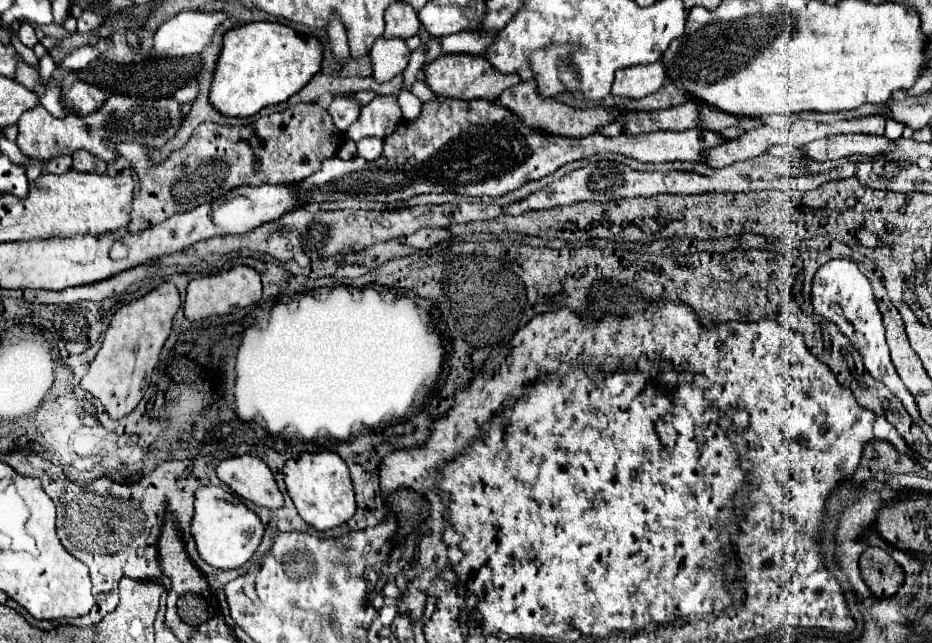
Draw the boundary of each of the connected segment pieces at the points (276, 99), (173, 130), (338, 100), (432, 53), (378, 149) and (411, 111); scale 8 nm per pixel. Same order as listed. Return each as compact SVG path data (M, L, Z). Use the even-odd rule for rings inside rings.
M251 22L239 28L233 28L223 38L221 56L213 76L213 86L209 92L211 104L225 116L253 116L261 108L285 102L289 96L297 94L321 68L323 62L323 44L317 38L303 38L299 32L285 24L277 22Z
M111 94L97 112L87 116L67 116L63 120L51 116L43 106L23 112L19 118L19 138L17 146L23 154L33 158L49 160L53 156L71 156L75 150L85 148L105 162L115 162L119 152L115 146L119 142L135 142L149 150L159 150L167 140L171 140L183 126L181 104L175 98L131 98ZM105 142L111 144L105 144Z
M335 94L329 106L331 118L341 132L347 132L347 128L359 118L359 110L361 106L355 100L355 94Z
M429 36L427 45L429 46L429 50L427 52L426 60L427 62L431 62L438 58L442 52L440 46L440 37Z
M367 136L367 138L361 138L357 142L357 154L365 160L377 160L383 152L383 140L381 138L375 138L375 136Z
M409 90L399 92L397 104L399 104L404 120L414 120L421 112L421 100Z

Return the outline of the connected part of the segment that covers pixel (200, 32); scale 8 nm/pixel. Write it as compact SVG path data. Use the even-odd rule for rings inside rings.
M179 12L157 28L155 54L167 58L199 54L227 18L227 12Z

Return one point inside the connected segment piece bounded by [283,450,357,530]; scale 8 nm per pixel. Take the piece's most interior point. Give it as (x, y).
(323, 473)

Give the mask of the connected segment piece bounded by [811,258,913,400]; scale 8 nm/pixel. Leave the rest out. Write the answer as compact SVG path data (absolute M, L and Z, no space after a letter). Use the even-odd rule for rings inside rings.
M837 258L837 260L829 260L827 264L823 264L817 270L815 280L813 280L811 302L813 302L813 308L817 314L821 314L825 320L837 324L839 330L851 342L855 342L855 348L863 356L865 368L869 370L869 374L873 374L875 380L881 380L889 390L893 390L893 394L899 400L913 400L911 392L901 382L901 378L895 372L893 362L889 358L889 346L885 342L883 316L879 312L879 304L877 304L877 298L873 294L873 288L869 284L867 276L857 268L857 264L853 260Z

